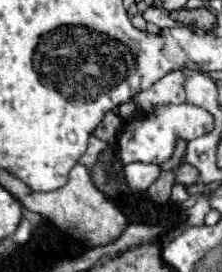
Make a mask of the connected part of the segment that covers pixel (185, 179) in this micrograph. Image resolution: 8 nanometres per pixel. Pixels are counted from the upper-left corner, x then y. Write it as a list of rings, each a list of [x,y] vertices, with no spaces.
[[[187,163],[179,165],[177,173],[175,173],[175,181],[181,183],[181,185],[191,185],[191,183],[197,183],[199,181],[199,171]]]

